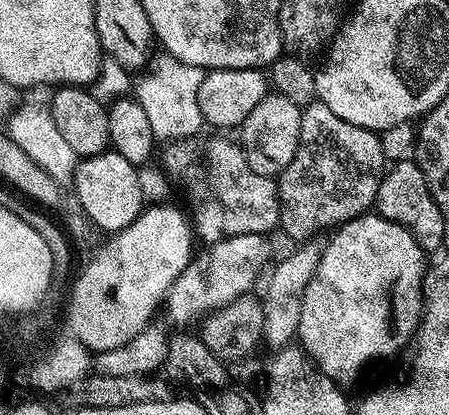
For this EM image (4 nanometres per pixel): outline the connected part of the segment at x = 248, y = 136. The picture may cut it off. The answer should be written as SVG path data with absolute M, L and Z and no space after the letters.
M267 92L260 100L260 104L256 104L252 112L248 112L240 127L242 133L240 145L246 154L248 168L252 168L252 172L265 178L274 178L289 171L286 169L296 162L298 147L303 141L302 126L304 127L303 107L292 104L288 96Z

